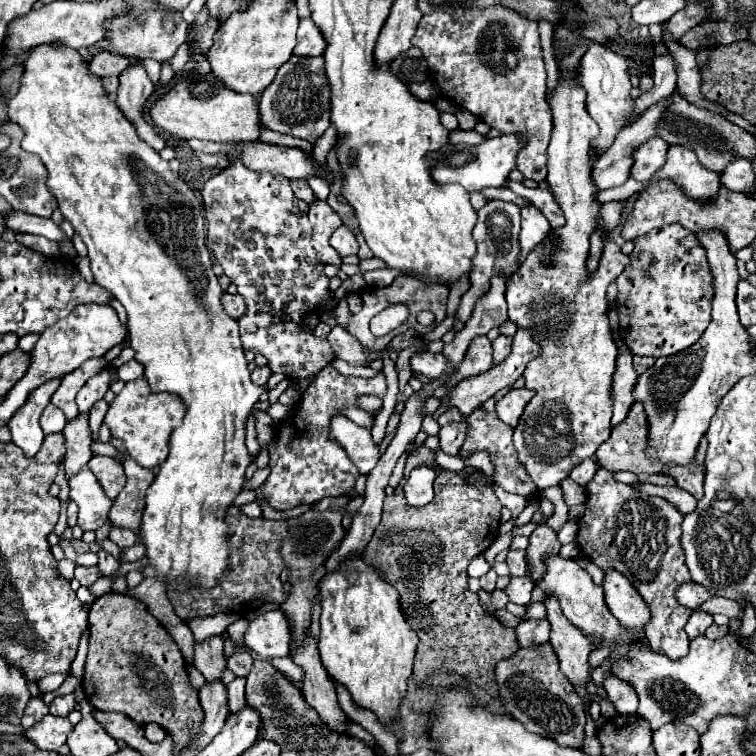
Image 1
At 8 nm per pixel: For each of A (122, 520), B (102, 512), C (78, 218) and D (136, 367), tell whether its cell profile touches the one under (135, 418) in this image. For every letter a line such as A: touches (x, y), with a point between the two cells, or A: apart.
A: touches (130, 455)
B: apart
C: touches (176, 426)
D: touches (135, 379)

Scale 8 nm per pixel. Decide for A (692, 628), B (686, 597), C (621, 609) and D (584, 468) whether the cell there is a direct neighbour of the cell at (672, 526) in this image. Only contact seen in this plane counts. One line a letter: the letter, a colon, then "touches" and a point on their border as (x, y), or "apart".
A: touches (685, 625)
B: touches (679, 601)
C: touches (636, 591)
D: touches (592, 476)

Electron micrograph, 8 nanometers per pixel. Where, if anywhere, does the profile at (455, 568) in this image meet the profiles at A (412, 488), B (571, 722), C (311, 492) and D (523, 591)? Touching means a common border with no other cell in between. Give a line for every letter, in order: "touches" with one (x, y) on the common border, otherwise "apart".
A: touches (406, 481)
B: touches (495, 670)
C: apart
D: apart

